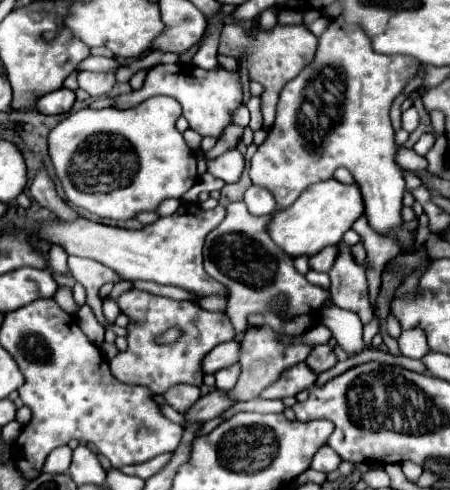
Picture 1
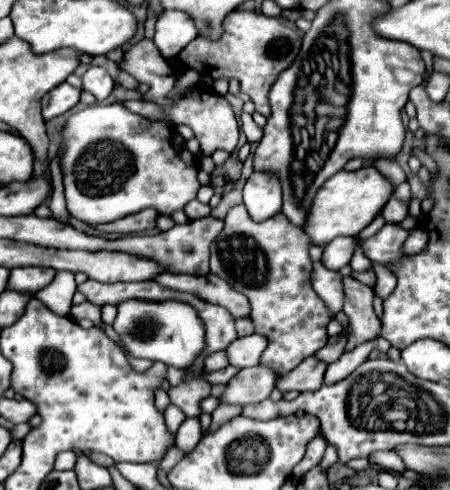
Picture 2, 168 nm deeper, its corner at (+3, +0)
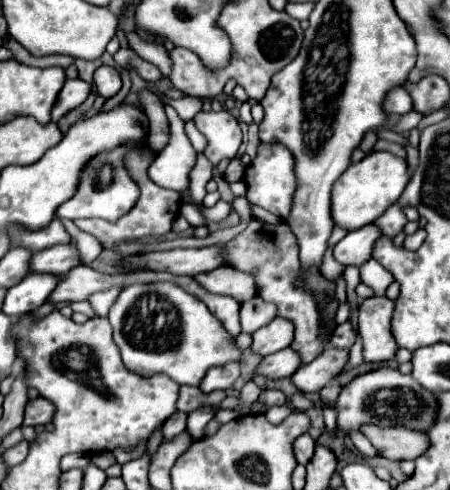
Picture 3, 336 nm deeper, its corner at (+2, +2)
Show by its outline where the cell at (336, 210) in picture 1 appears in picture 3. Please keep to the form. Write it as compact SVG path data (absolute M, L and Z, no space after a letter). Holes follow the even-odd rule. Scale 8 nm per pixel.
M372 152L358 164L350 164L348 170L334 182L332 188L332 218L334 224L344 230L358 230L366 224L372 224L378 216L384 214L388 206L392 206L402 190L408 184L408 168L406 160L390 154L390 152Z

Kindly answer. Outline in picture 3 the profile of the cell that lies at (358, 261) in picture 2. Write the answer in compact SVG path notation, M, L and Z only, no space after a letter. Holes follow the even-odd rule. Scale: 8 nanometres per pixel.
M368 260L368 262L364 262L362 266L360 266L360 280L366 284L366 286L370 286L374 292L386 292L386 288L388 288L388 284L394 280L392 278L392 274L386 270L386 268L382 268L376 260Z

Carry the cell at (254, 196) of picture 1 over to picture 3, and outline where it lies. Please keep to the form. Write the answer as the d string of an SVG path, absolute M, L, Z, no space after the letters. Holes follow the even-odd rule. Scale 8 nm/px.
M260 144L256 158L246 168L246 182L248 182L248 200L252 204L286 220L292 208L296 176L294 176L294 158L282 144Z

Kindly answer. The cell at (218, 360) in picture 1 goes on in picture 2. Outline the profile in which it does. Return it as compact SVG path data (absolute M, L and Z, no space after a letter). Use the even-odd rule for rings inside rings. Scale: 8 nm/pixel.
M249 334L243 338L237 338L233 344L229 344L227 354L229 362L237 368L247 368L247 366L257 366L263 350L267 348L267 338L261 334Z

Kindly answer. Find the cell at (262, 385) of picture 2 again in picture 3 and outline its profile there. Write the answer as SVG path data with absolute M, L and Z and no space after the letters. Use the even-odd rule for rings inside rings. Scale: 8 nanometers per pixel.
M284 348L280 352L274 352L266 358L262 358L262 362L254 370L254 374L260 374L270 380L280 380L280 378L292 376L298 370L298 366L300 366L298 354L290 348Z

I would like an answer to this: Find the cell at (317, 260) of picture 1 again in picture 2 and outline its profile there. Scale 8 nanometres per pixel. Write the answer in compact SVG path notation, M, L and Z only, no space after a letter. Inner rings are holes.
M341 236L333 242L329 242L323 250L321 262L329 270L341 270L343 266L347 266L351 262L353 252L355 252L355 244L357 244L357 238L353 238L353 236Z

